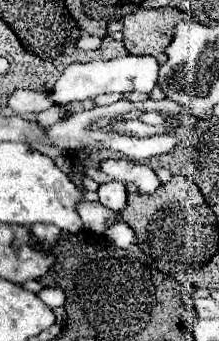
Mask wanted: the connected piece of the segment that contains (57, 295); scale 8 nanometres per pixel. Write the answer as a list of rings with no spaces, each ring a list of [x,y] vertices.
[[[43,289],[41,293],[37,293],[39,295],[39,299],[43,301],[43,303],[47,303],[51,309],[55,309],[55,307],[63,307],[65,305],[65,293],[61,291],[61,289]]]

